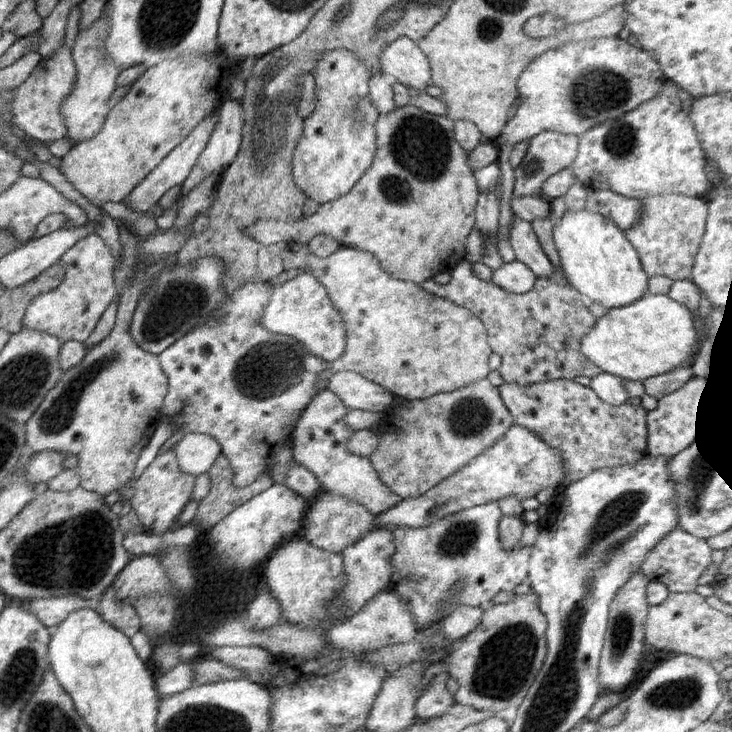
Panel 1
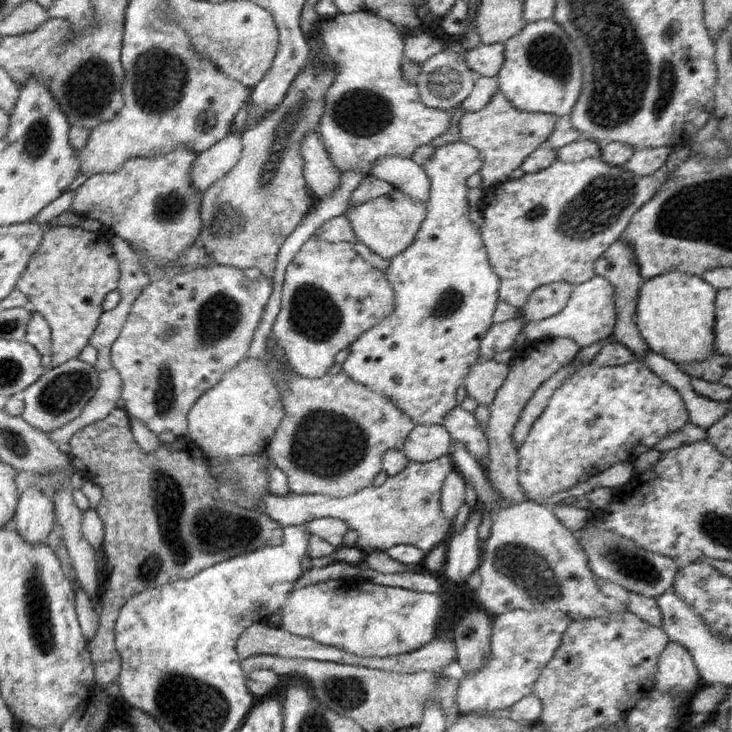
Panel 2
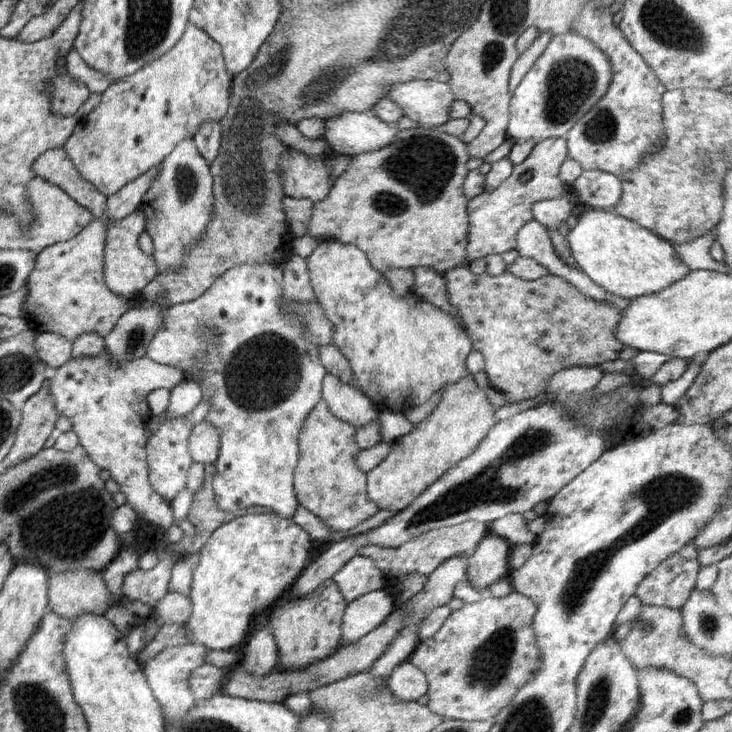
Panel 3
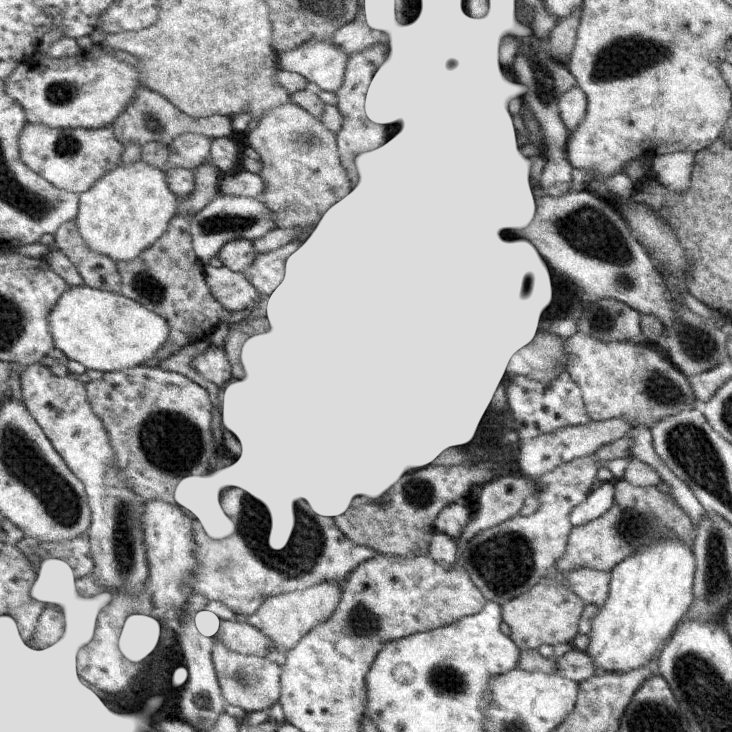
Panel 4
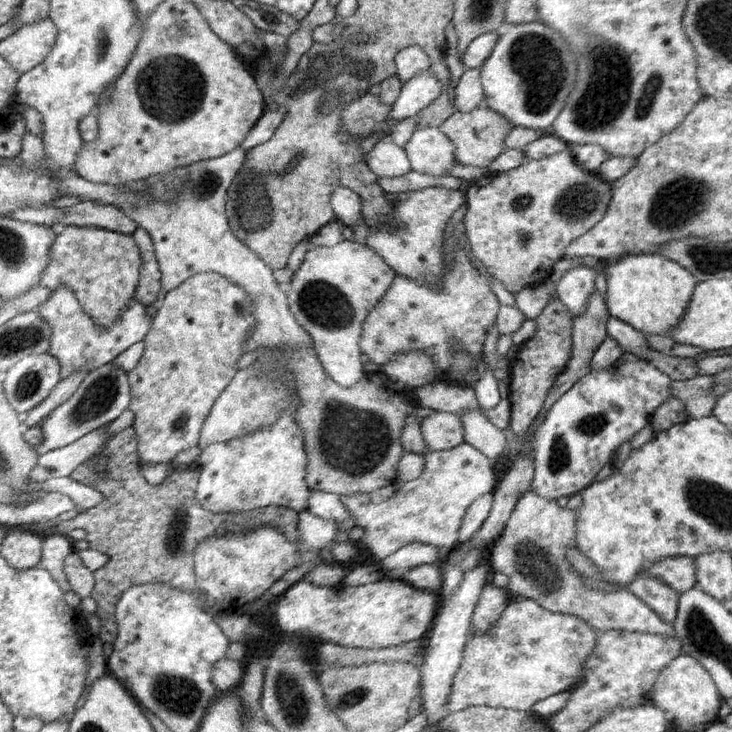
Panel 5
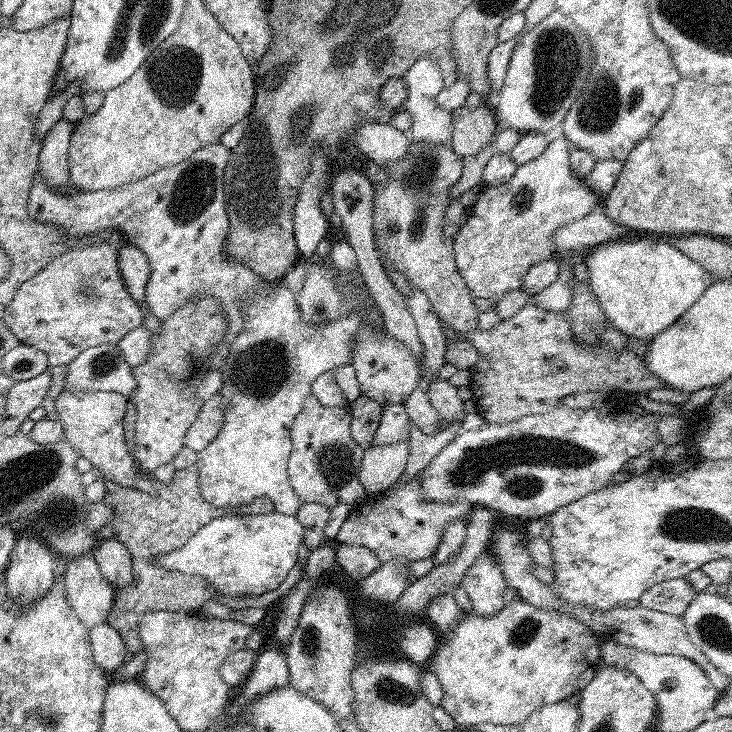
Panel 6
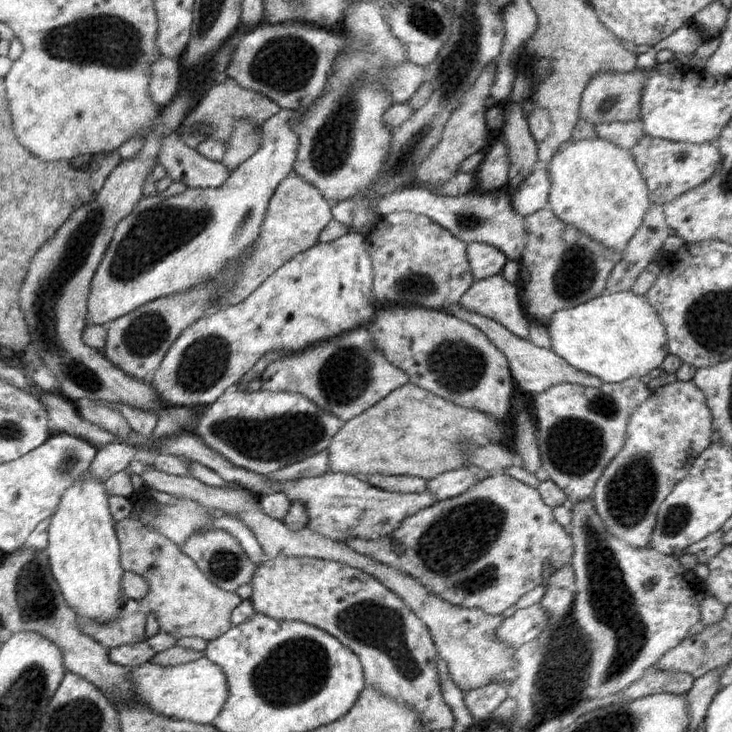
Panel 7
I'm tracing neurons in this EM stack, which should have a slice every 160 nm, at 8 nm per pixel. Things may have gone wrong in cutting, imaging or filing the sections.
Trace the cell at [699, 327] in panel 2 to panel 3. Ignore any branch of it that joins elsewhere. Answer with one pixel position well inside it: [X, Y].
[618, 254]

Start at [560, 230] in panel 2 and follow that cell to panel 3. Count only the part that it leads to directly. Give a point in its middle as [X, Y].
[498, 212]

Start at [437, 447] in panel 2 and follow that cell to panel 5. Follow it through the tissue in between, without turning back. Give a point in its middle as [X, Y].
[443, 431]

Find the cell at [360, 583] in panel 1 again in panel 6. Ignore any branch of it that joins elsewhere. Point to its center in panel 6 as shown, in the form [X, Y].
[355, 561]

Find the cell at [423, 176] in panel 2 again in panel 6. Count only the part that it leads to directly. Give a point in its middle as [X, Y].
[380, 143]

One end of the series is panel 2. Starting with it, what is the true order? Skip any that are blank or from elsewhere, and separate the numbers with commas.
2, 5, 6, 3, 1, 4, 7

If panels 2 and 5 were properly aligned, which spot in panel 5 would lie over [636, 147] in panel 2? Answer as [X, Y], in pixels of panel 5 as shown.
[617, 139]

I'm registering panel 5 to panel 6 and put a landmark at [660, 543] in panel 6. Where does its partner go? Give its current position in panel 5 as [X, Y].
[659, 517]

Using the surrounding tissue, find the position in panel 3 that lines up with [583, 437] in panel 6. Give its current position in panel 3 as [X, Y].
[591, 411]

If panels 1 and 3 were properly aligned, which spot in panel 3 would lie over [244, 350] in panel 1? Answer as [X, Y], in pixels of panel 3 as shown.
[240, 348]

